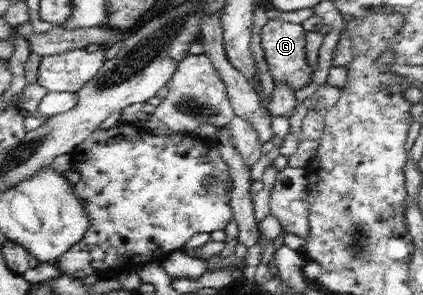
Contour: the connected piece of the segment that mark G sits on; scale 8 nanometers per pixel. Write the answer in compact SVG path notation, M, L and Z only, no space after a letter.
M271 20L262 30L262 47L273 82L277 87L287 87L296 92L313 81L317 68L307 61L307 34L302 25Z

